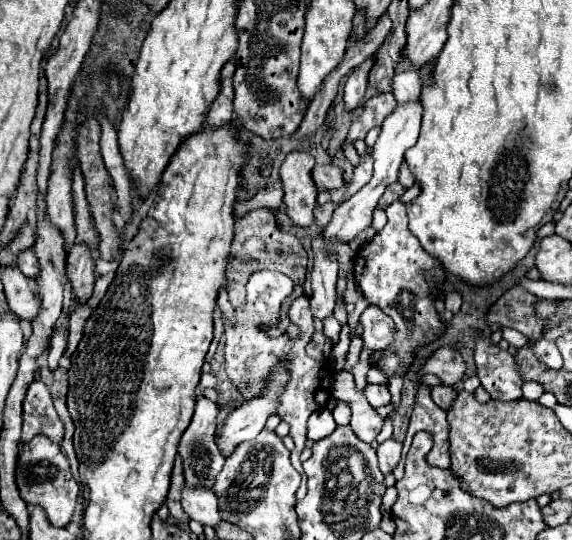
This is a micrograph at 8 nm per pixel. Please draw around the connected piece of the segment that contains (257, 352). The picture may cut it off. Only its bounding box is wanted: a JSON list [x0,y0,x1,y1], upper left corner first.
[224,270,332,501]

